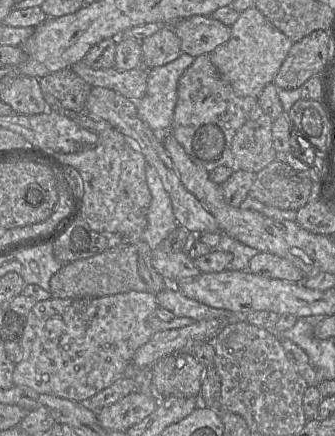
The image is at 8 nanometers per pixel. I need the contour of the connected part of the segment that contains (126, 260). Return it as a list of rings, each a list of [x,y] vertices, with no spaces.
[[[113,241],[104,252],[95,256],[64,264],[50,279],[52,298],[99,298],[130,291],[148,292],[148,287],[138,270],[135,245],[125,241]]]

